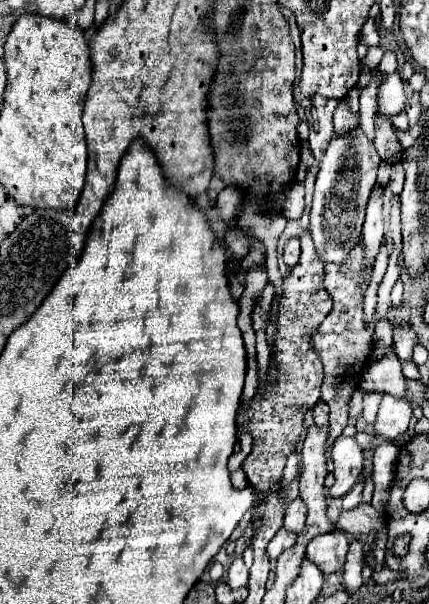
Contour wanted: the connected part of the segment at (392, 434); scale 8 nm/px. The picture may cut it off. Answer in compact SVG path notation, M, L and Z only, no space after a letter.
M386 394L378 410L374 430L377 434L393 440L406 432L412 416L413 410L404 399L397 400Z

